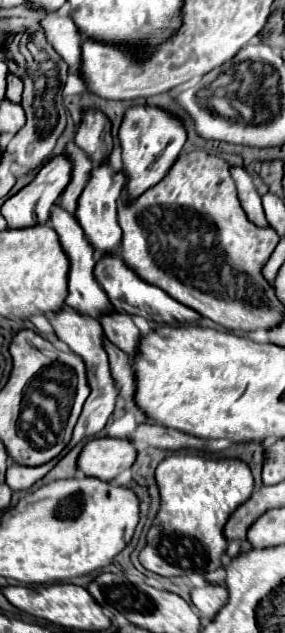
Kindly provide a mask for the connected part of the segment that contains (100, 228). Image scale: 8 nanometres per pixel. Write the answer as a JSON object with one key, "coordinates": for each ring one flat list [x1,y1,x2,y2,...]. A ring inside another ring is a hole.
{"coordinates":[[108,163,96,165,90,171,90,179,78,197,78,207,76,207,76,219,82,225,86,237,94,245,98,253,114,253,116,245,120,245,122,239,122,229,116,221,116,207,118,199,122,197,122,191,126,187,126,175,124,171,114,171]]}

